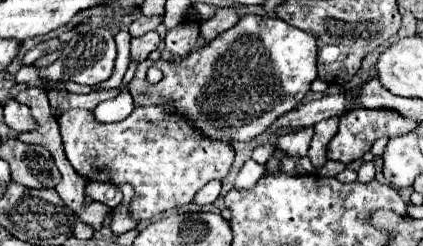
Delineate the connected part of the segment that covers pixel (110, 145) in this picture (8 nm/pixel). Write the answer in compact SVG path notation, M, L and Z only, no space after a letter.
M144 106L134 108L134 112L116 124L102 124L94 118L90 110L68 110L58 116L60 132L64 140L64 152L70 160L72 168L84 176L86 180L96 182L112 182L116 186L130 182L134 186L134 198L130 206L130 216L136 220L152 220L158 214L184 206L192 202L194 194L208 184L210 180L222 180L234 160L234 150L226 142L214 142L204 138L184 116L180 116L174 108L164 106Z

